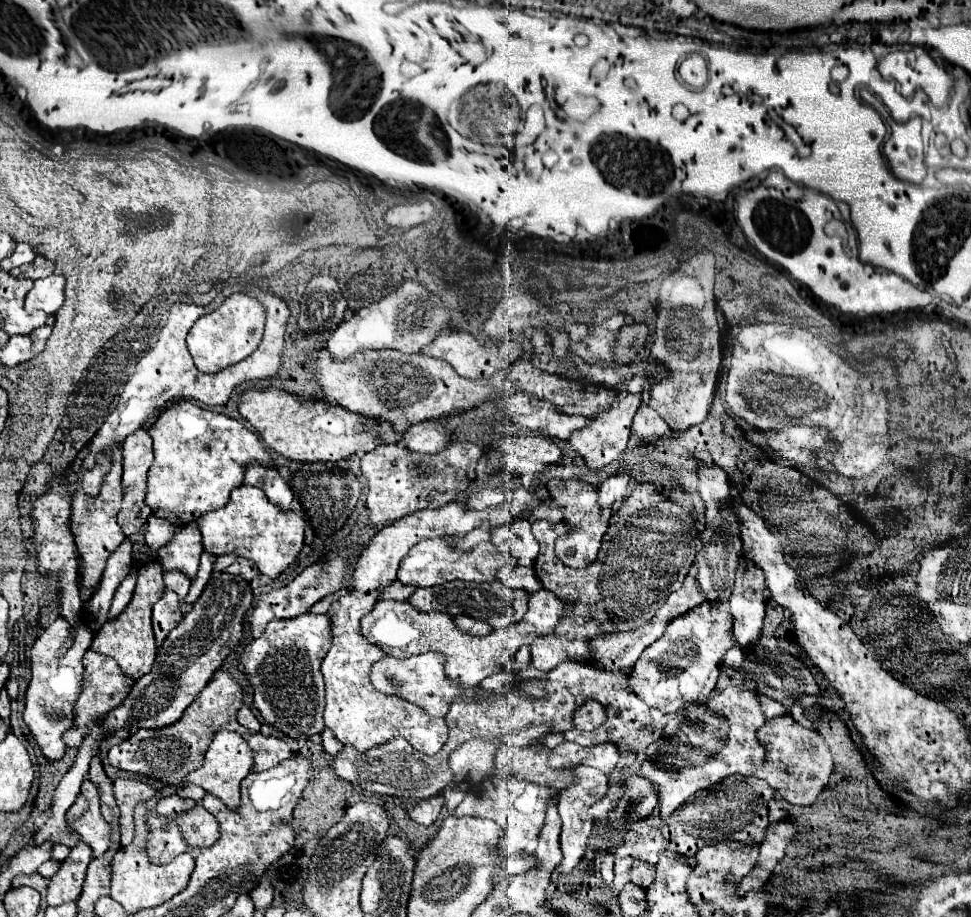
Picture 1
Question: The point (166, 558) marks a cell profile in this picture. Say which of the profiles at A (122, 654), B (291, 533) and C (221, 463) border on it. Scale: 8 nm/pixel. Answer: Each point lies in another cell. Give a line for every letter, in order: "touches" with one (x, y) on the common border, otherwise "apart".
A: touches (160, 564)
B: touches (200, 534)
C: touches (185, 524)

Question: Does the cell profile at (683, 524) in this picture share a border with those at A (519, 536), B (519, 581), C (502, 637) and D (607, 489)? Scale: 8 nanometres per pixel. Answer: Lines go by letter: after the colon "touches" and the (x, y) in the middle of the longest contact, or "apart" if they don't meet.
A: touches (538, 544)
B: touches (537, 577)
C: touches (562, 619)
D: touches (623, 500)

